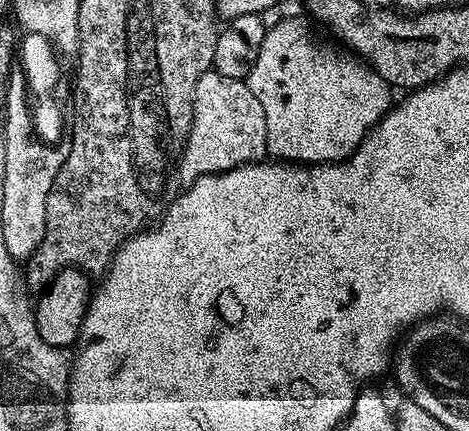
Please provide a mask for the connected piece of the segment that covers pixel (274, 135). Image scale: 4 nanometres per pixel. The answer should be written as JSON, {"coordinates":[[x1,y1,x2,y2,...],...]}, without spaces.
{"coordinates":[[282,19,278,24,271,26,264,37,264,45,260,45,260,57,256,57,256,65,252,65,248,82,252,93,256,93,256,101,260,101,260,106,264,109,264,121,266,122,266,154,278,161,287,163,297,163,299,165,313,165,315,163,339,163,341,159,349,159,357,151,362,139,375,125,386,116,386,112,392,106,392,88,390,84,384,82,369,66,361,62,353,63,350,59,345,59,342,55,333,55,330,51,325,51,322,47,317,47,310,40,310,35,306,32,306,27,302,23,297,23,294,19]]}

